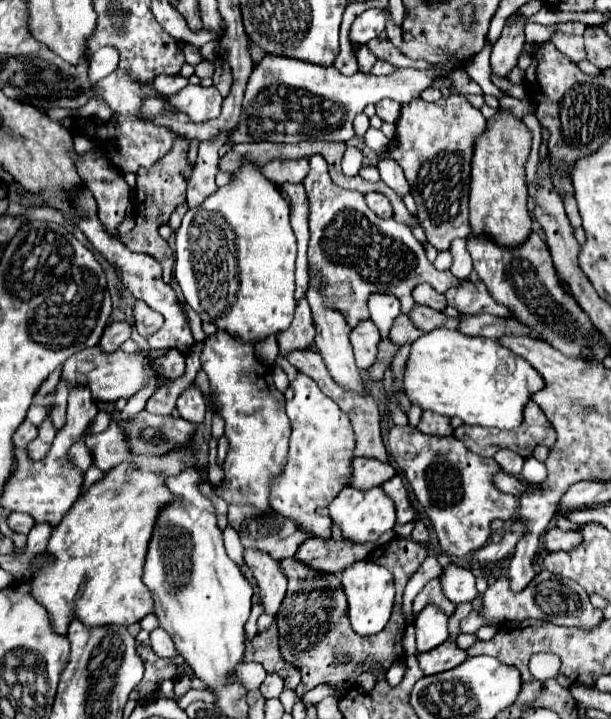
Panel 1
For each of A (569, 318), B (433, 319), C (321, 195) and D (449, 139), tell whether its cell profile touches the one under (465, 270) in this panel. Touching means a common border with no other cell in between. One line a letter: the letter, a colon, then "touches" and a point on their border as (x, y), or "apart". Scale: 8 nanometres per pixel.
A: touches (469, 253)
B: apart
C: touches (454, 276)
D: touches (454, 239)

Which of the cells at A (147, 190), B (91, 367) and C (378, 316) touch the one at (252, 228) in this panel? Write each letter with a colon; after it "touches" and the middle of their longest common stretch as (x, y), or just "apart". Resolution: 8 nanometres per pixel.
A: touches (173, 266)
B: apart
C: apart

